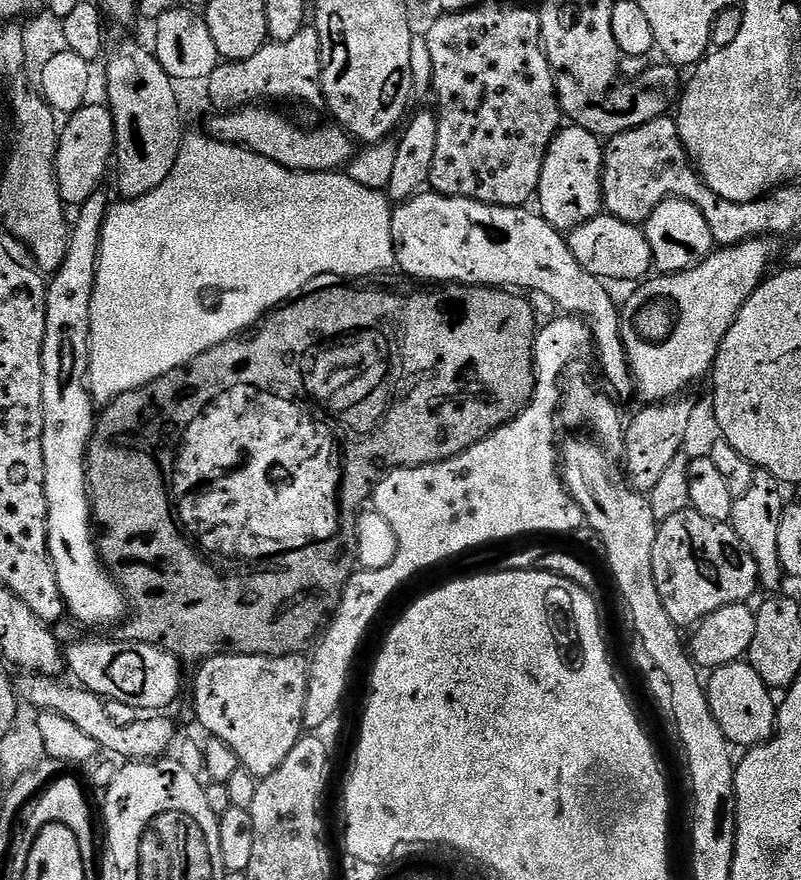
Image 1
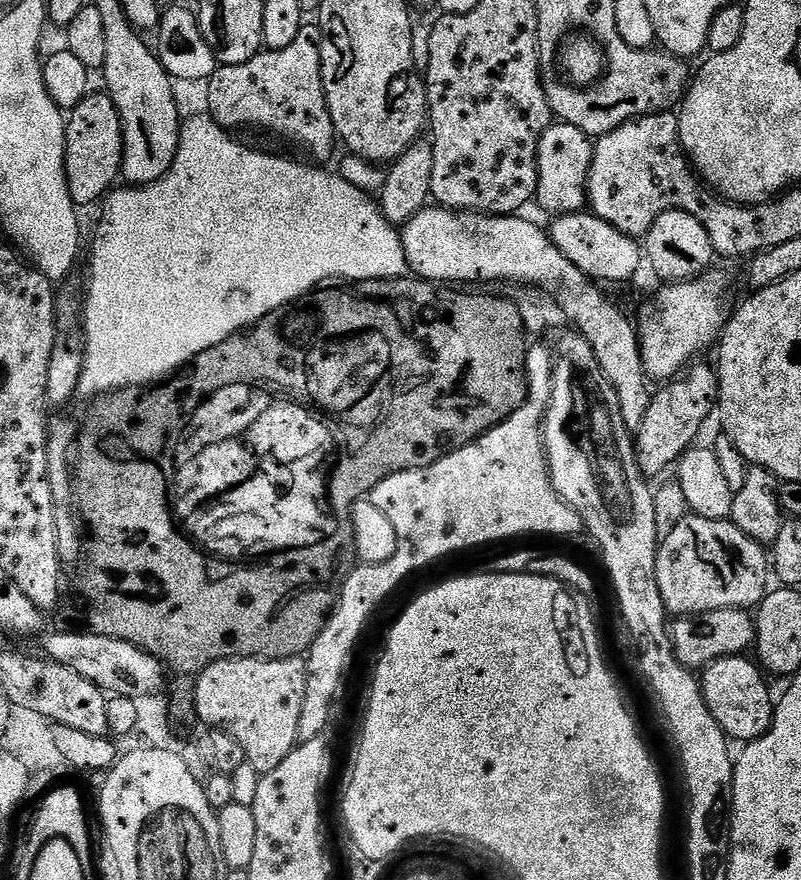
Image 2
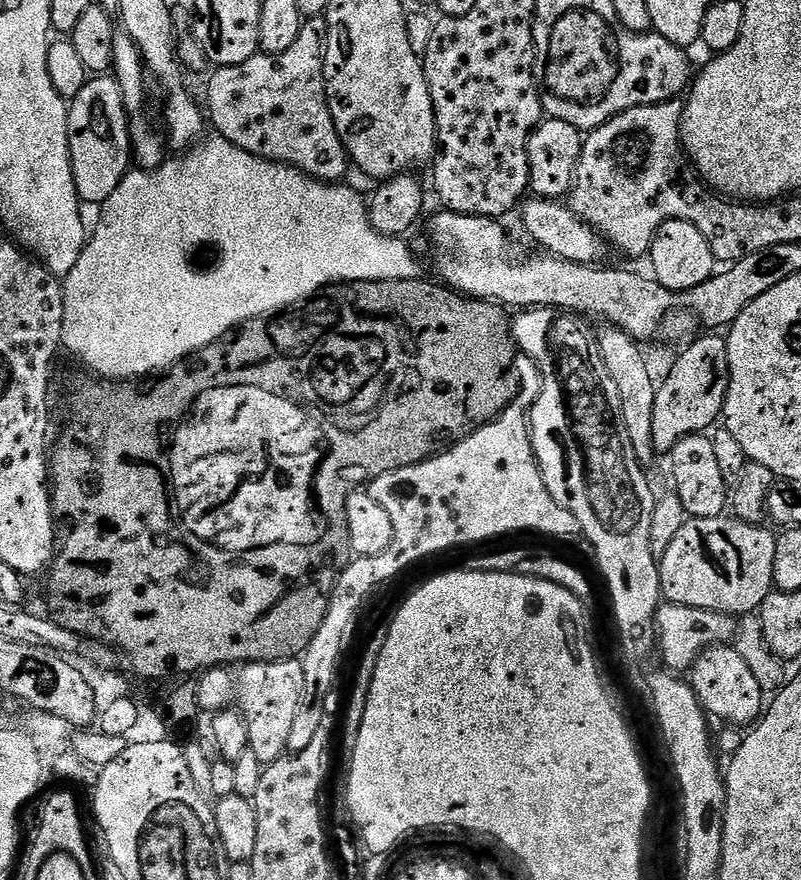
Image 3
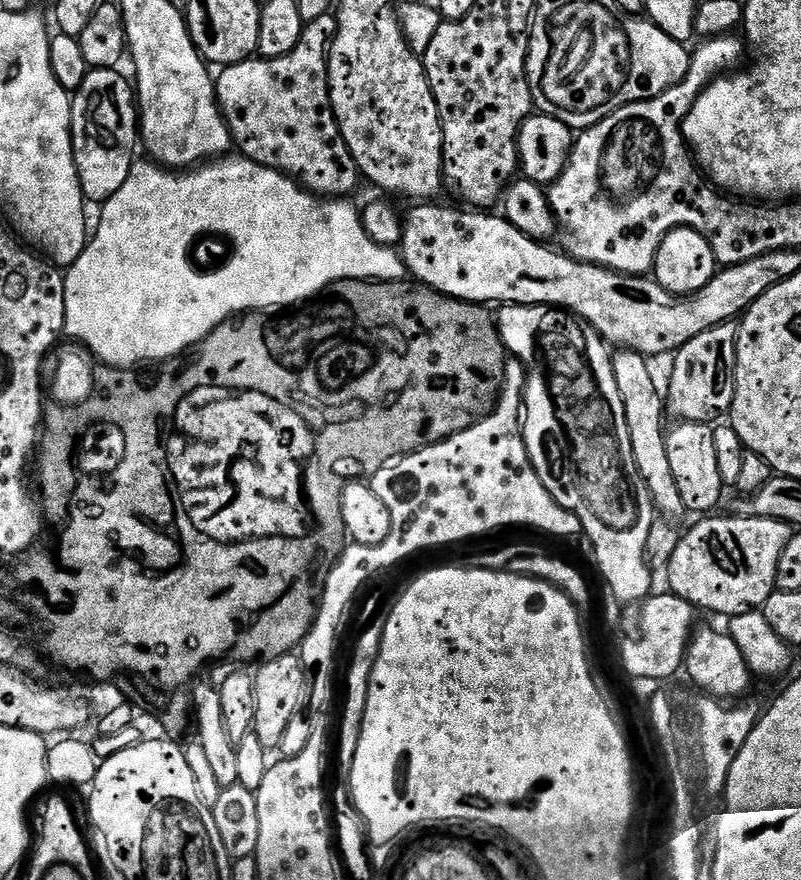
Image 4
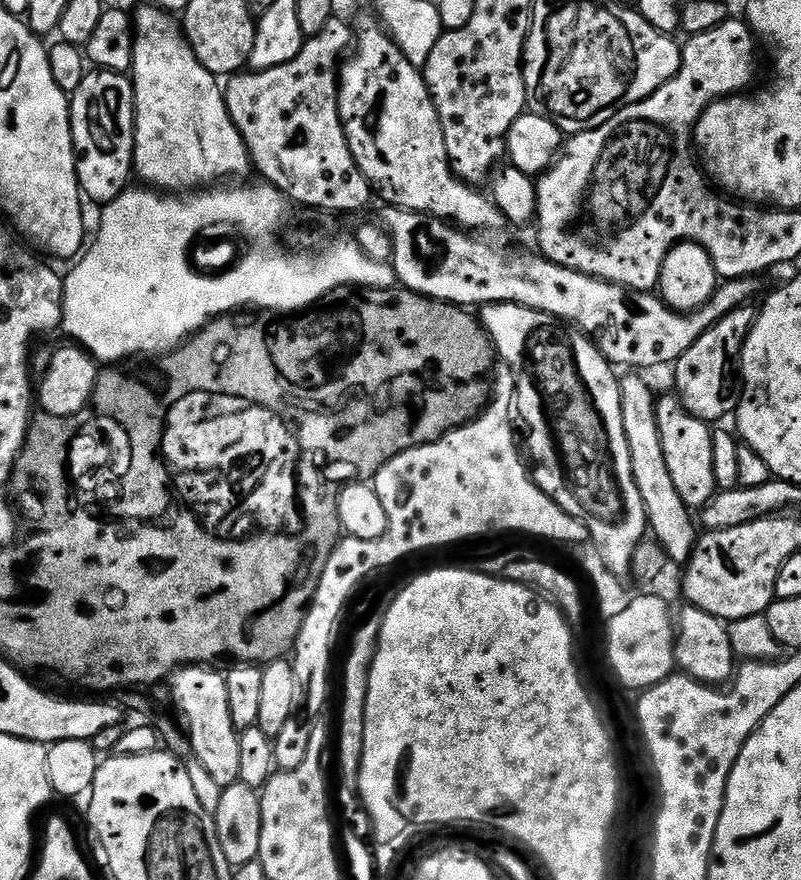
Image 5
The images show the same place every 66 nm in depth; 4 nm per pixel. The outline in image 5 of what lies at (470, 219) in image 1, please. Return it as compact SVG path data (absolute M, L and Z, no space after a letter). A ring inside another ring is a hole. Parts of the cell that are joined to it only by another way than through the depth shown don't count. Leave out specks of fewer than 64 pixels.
M643 375L625 376L628 377L620 380L622 426L626 429L626 446L630 446L630 466L634 466L634 482L642 493L651 535L664 548L673 565L684 566L696 550L698 524L686 502L682 502L682 497L678 495L674 481L670 479L670 470L666 470L666 456L662 450L656 417L657 393L652 393L651 386L640 377Z

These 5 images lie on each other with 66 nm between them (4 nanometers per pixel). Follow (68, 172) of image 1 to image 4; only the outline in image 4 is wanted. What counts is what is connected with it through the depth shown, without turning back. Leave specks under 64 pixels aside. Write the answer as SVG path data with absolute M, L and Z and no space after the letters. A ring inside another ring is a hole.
M94 68L89 71L72 96L72 153L78 170L85 201L103 206L126 182L138 152L138 101L133 85L116 68Z

